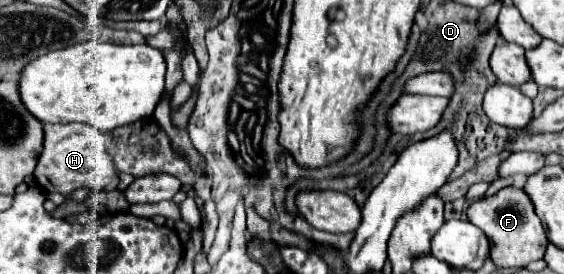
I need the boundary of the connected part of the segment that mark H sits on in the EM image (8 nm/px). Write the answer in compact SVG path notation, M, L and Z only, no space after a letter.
M44 124L44 150L34 172L40 188L46 192L60 192L62 196L78 188L116 190L118 172L104 146L96 144L96 136L102 134L88 124Z

